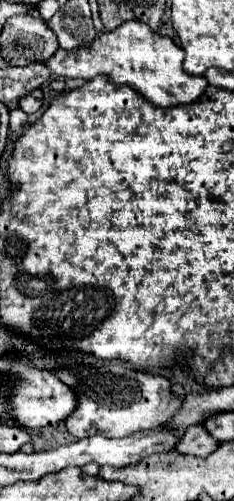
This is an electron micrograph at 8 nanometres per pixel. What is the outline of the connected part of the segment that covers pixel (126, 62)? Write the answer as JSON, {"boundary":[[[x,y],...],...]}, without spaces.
{"boundary":[[[132,20],[124,22],[112,32],[102,32],[88,46],[80,46],[74,50],[60,48],[46,62],[46,66],[50,68],[52,76],[64,78],[90,80],[96,74],[104,74],[110,82],[118,86],[126,84],[134,88],[138,94],[142,94],[148,102],[156,106],[180,106],[198,100],[208,86],[204,76],[186,74],[182,70],[182,60],[184,50],[180,46],[176,46],[170,38],[152,32],[148,26]]]}

